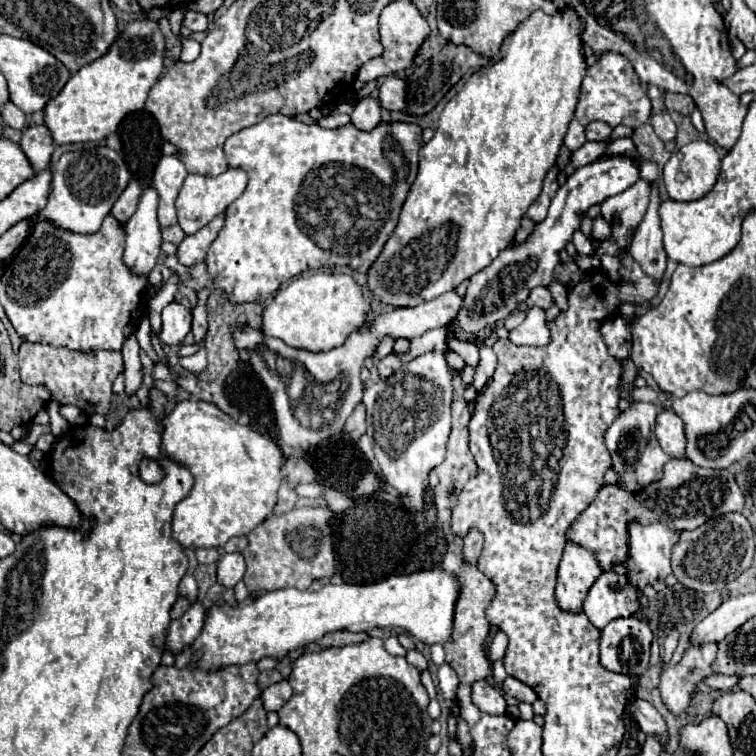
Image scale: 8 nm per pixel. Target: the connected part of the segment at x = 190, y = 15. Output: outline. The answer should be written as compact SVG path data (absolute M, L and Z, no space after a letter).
M186 10L182 24L190 30L190 32L204 32L208 28L208 16L196 10Z

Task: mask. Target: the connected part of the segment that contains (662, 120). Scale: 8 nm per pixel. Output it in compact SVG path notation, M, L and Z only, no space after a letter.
M668 112L654 114L654 116L650 118L650 124L652 124L652 128L654 128L656 136L658 136L662 142L676 140L678 132L676 132L676 126L674 126L674 122L672 122L672 118L670 118L670 114L668 114Z

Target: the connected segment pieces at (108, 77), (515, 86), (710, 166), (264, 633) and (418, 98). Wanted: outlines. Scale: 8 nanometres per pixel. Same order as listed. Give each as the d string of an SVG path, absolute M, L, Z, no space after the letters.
M152 8L144 20L130 20L104 56L72 74L60 94L44 108L44 122L52 132L54 144L104 140L116 132L126 114L144 108L150 88L164 70L166 38L158 26L162 18L168 18L166 8Z
M566 6L564 10L558 10L556 14L546 14L542 10L532 12L514 32L510 32L504 38L504 44L498 52L498 56L494 56L486 66L482 66L480 72L474 72L470 76L470 80L464 84L462 92L458 92L444 108L436 134L434 138L422 146L420 150L420 168L418 168L418 176L410 188L410 194L402 206L400 212L400 220L392 232L392 236L388 238L380 258L372 264L370 272L368 272L368 284L372 288L374 298L378 298L384 304L392 304L392 306L418 306L422 302L434 300L436 296L454 290L460 282L472 278L476 272L484 270L512 240L516 230L520 228L520 220L524 218L528 206L538 198L540 190L542 190L542 180L548 174L548 170L554 166L558 150L564 142L568 124L572 122L578 98L580 98L580 88L582 88L582 80L586 76L586 56L584 56L584 42L582 42L582 32L584 32L584 24L580 20L580 16L576 16L576 10L572 6Z
M690 142L670 156L670 160L664 166L662 178L672 200L690 202L704 198L714 188L718 174L720 174L720 156L716 148L708 142Z
M442 568L420 570L414 574L390 576L378 584L326 584L318 592L284 588L266 592L248 606L228 606L218 600L206 616L202 634L194 640L194 662L204 670L216 670L230 664L246 664L264 656L282 658L298 646L316 642L326 632L350 630L366 632L370 628L404 628L428 646L446 644L454 626L456 600L460 598L458 576Z
M448 42L442 52L432 58L432 60L426 60L422 66L418 66L414 70L412 76L406 78L406 84L408 84L408 90L406 90L406 114L410 116L424 116L428 114L430 110L436 108L436 104L444 98L444 94L458 84L458 80L462 78L462 74L472 68L472 66L482 66L482 62L488 62L488 58L482 58L478 54L474 54L470 48L466 46L454 46L452 42Z

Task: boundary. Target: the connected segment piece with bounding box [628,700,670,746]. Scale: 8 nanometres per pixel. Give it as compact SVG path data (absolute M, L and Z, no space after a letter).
M632 700L630 702L630 712L634 714L640 730L646 734L646 736L660 736L660 744L666 746L668 740L670 740L670 734L668 734L668 726L664 722L664 718L656 712L656 708L644 700Z

